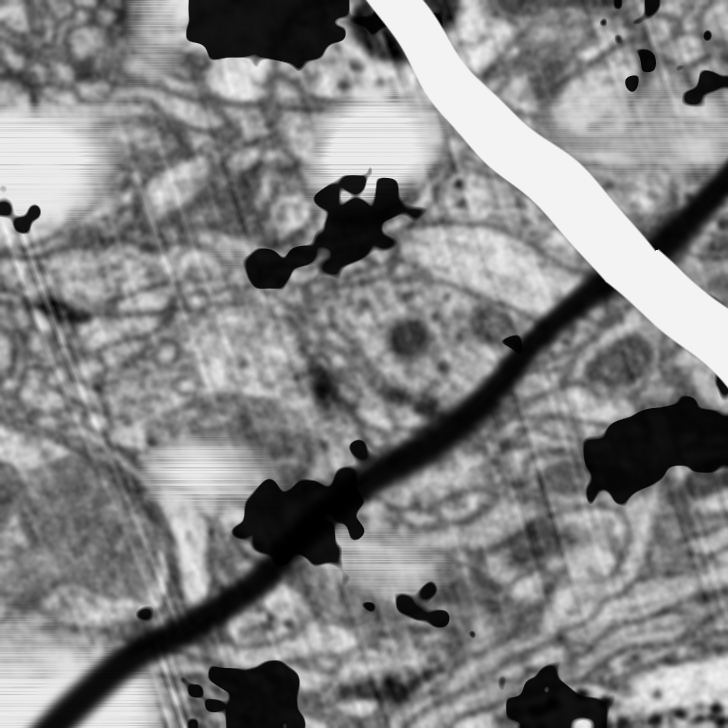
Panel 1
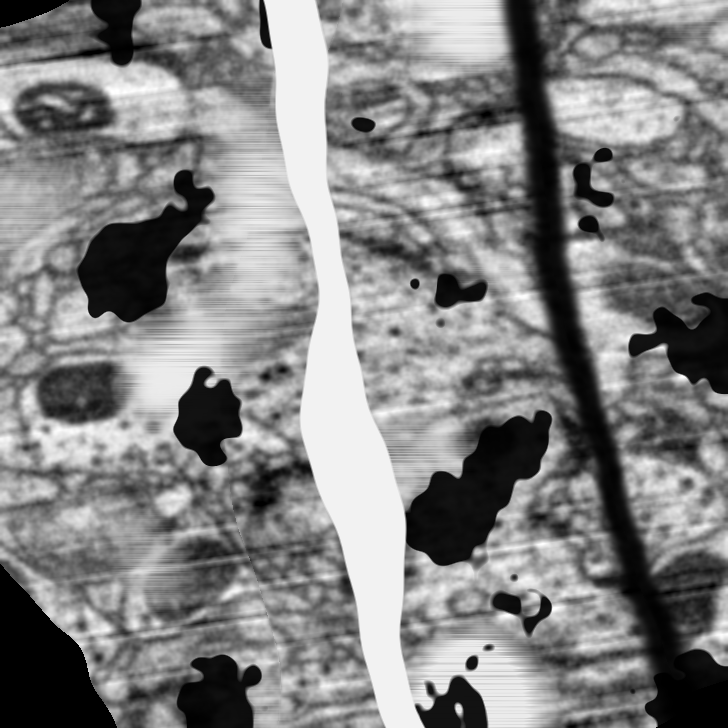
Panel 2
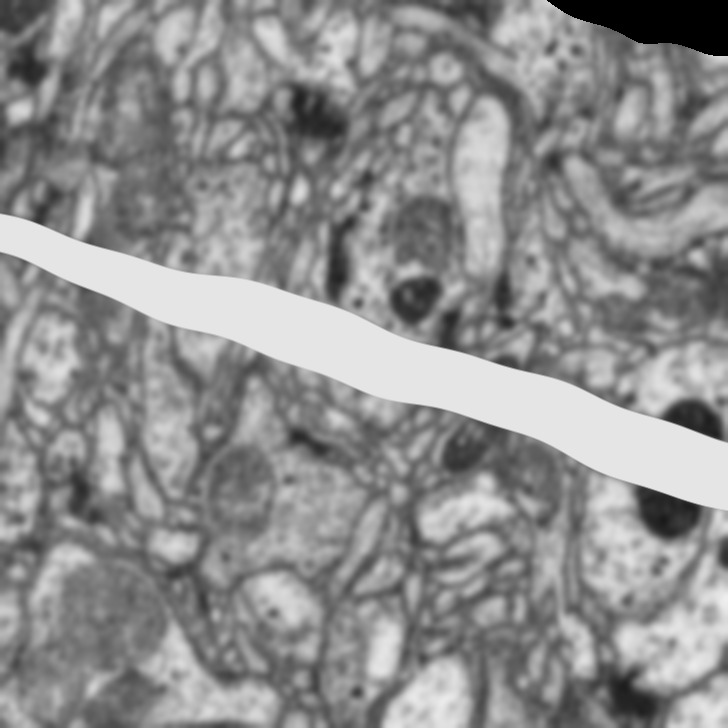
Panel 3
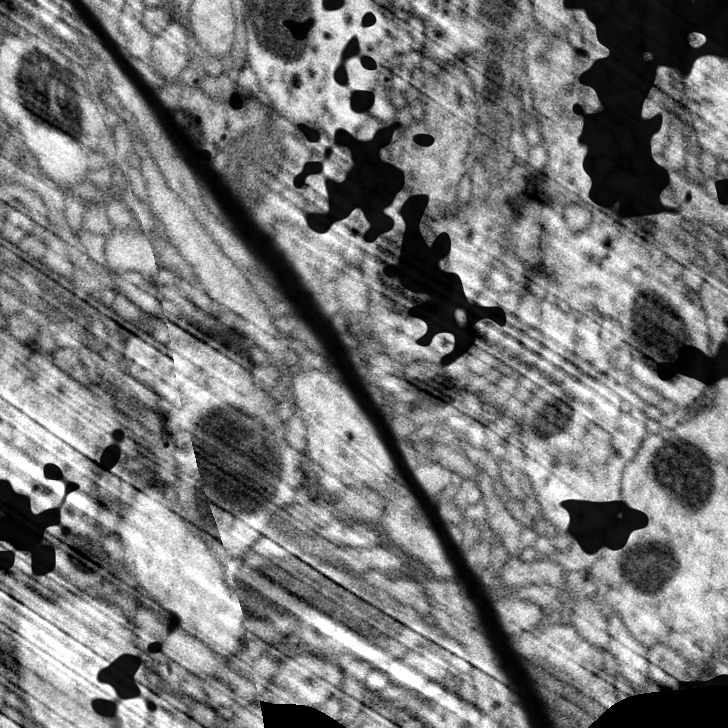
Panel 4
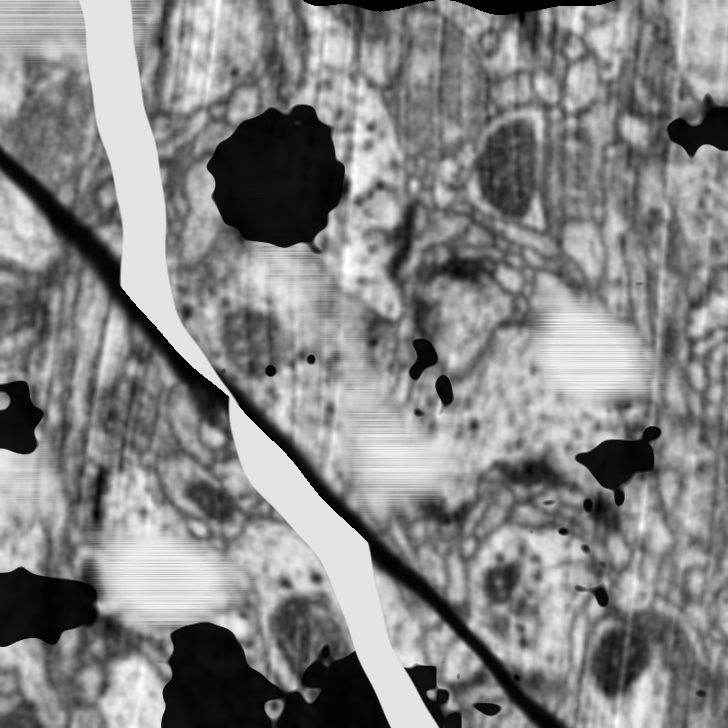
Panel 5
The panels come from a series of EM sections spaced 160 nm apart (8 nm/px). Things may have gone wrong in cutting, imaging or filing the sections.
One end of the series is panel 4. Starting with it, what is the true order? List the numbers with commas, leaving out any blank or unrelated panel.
4, 2, 5, 3, 1

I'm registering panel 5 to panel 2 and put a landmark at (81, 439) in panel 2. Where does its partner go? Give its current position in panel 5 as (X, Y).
(351, 122)

